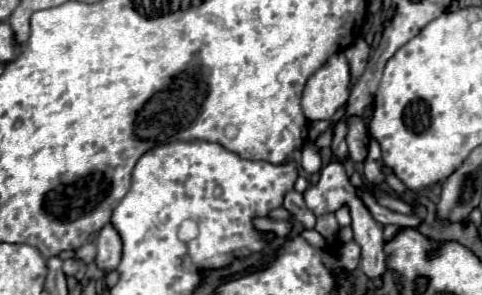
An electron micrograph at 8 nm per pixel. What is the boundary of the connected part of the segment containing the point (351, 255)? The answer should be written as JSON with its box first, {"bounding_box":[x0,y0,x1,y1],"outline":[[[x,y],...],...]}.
{"bounding_box":[339,243,361,269],"outline":[[[347,243],[339,249],[339,263],[345,269],[355,269],[359,265],[359,257],[361,257],[361,249],[357,243]]]}

